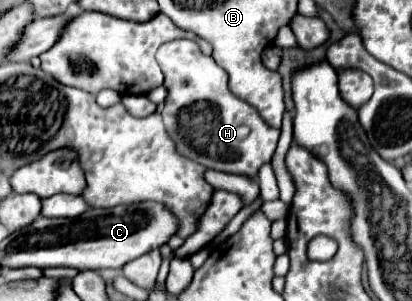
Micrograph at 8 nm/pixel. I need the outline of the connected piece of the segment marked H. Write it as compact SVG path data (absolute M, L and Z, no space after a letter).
M170 41L158 49L156 57L168 89L162 117L168 135L178 145L178 153L210 169L256 177L258 169L270 163L280 131L270 127L252 105L228 89L228 73L212 57L202 55L194 41Z

